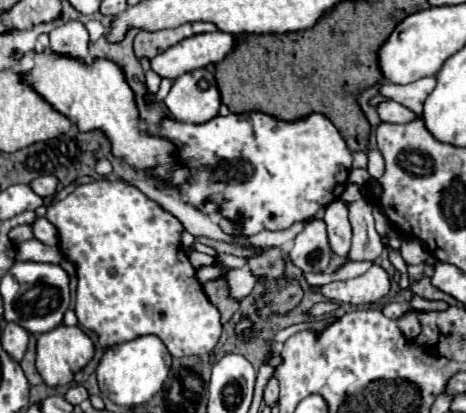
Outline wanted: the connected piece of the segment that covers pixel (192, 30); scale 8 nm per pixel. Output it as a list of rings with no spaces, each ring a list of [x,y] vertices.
[[[185,23],[175,29],[161,29],[161,31],[141,31],[135,37],[135,55],[137,57],[155,57],[157,53],[165,51],[167,47],[179,43],[185,37],[199,35],[199,33],[209,33],[217,31],[215,25],[211,23]]]

